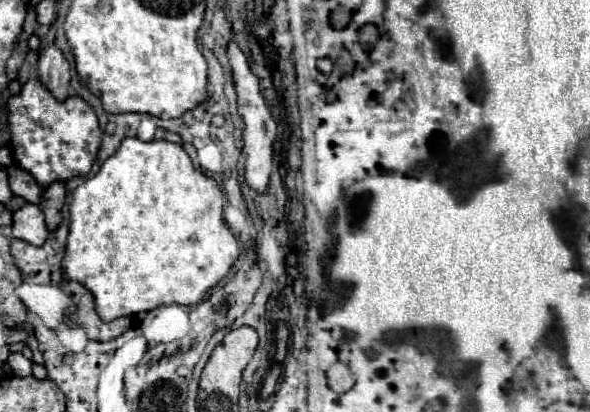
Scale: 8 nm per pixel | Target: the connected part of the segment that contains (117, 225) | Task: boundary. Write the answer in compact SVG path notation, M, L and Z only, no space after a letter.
M137 137L123 139L119 149L101 165L99 173L89 177L83 185L79 185L73 191L69 215L71 215L71 223L69 223L69 235L67 235L67 245L65 245L65 257L63 257L63 275L65 275L65 279L79 281L93 293L95 309L103 321L113 321L117 317L135 315L141 311L153 311L161 305L171 305L171 303L197 305L205 297L205 293L229 273L231 265L237 261L237 257L241 253L237 239L229 231L225 217L223 217L223 193L221 193L219 185L209 175L205 175L203 171L199 171L193 165L193 161L189 159L189 155L185 153L185 149L181 145L169 143L169 141L141 141Z

